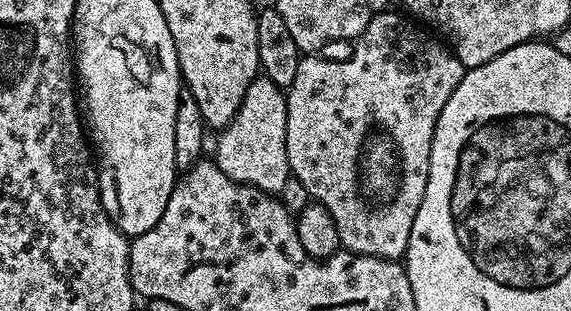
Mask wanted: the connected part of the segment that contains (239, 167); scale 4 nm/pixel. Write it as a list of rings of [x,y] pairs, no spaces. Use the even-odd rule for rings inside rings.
[[[257,76],[246,88],[246,96],[230,124],[219,131],[214,161],[230,180],[241,182],[279,195],[280,189],[290,177],[286,156],[286,116],[288,100],[285,91],[274,80]]]

